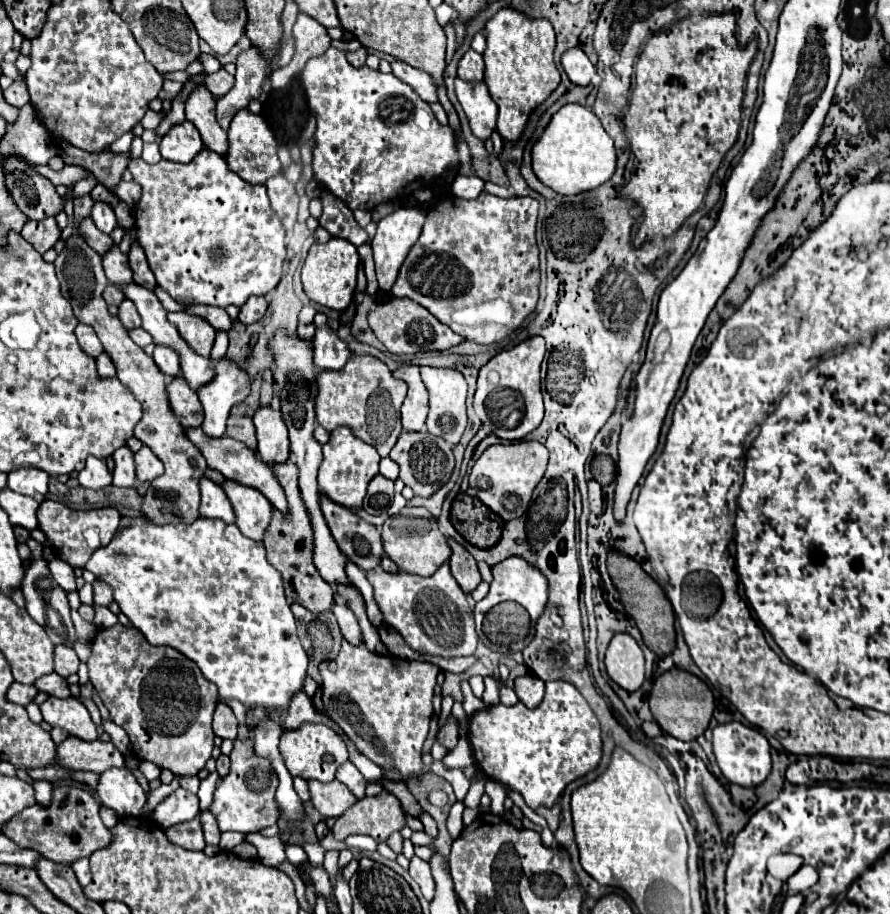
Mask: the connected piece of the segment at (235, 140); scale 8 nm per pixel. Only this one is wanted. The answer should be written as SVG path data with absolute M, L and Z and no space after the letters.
M248 108L238 110L230 122L228 152L224 154L224 160L232 172L248 180L250 184L266 184L266 178L272 178L272 174L282 172L282 164L278 160L278 144L272 130L260 114L252 114Z

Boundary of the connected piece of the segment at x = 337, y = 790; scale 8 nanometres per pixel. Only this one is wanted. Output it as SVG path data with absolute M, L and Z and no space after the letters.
M308 780L308 792L310 792L310 802L324 818L330 816L338 818L344 814L346 808L350 808L356 802L350 790L338 780L328 784L322 784L318 780Z

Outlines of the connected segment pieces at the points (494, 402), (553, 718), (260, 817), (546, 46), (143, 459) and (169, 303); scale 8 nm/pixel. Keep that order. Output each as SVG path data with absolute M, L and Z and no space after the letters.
M542 336L528 338L514 346L512 350L504 350L496 354L488 364L480 368L478 388L474 394L474 410L482 424L490 426L490 430L504 440L520 440L530 434L542 422L544 406L540 394L540 364L546 354L546 342Z
M564 680L546 682L546 694L544 694L542 704L532 710L528 710L522 702L518 702L514 706L496 704L496 706L490 706L490 710L484 708L472 714L468 738L470 738L470 746L474 752L476 768L486 778L496 780L502 786L520 792L530 808L538 808L538 806L550 808L556 802L556 798L562 794L566 784L594 770L602 756L600 724L596 716L590 710L588 702L582 698L582 694L570 682L564 682Z
M252 740L234 742L234 750L230 754L232 766L228 776L224 776L214 792L214 800L210 804L210 812L218 820L220 832L260 832L266 826L276 824L278 808L274 802L274 792L278 786L278 778L266 758L258 758L252 750Z
M500 8L484 28L484 82L498 104L498 132L506 140L518 140L528 114L544 102L550 92L560 84L560 72L552 60L556 46L554 28L548 18L530 18L514 8Z
M142 446L134 454L134 462L136 462L136 478L138 478L138 482L150 482L150 480L158 478L164 472L162 462L158 460L158 456L148 446Z
M159 285L156 286L154 293L156 294L167 312L184 311L185 306L172 299L171 296Z

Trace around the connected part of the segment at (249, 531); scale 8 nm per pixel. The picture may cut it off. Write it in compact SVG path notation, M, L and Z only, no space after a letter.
M224 480L220 486L234 506L236 524L240 532L260 542L272 518L272 508L270 508L268 498L264 498L260 490L242 486L240 482L234 482L234 480Z

